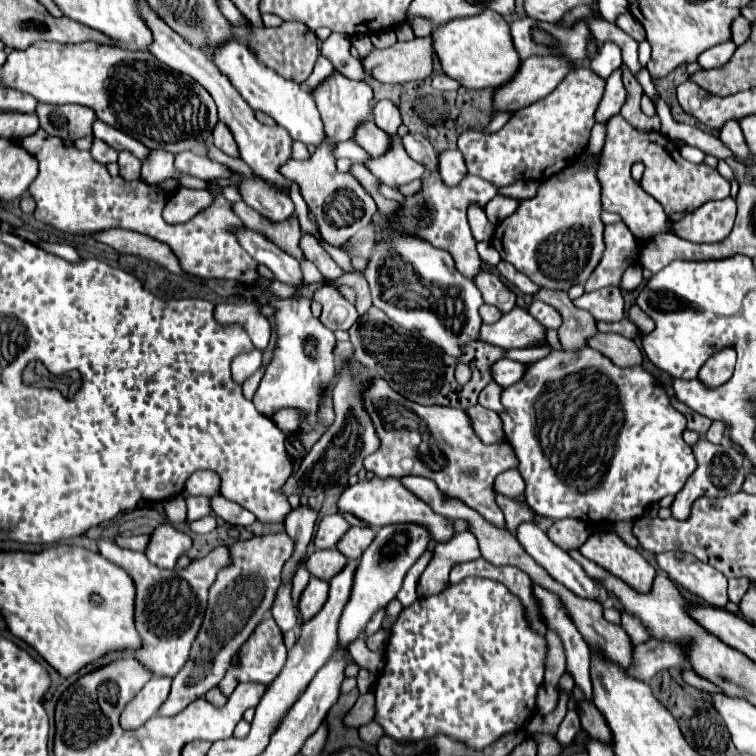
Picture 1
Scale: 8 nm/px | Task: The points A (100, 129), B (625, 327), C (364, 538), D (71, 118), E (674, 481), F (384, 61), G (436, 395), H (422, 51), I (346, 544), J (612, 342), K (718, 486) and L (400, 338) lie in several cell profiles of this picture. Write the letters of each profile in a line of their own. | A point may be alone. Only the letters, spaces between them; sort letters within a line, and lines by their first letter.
A
B
C I
D
E
F H
G L
J
K

